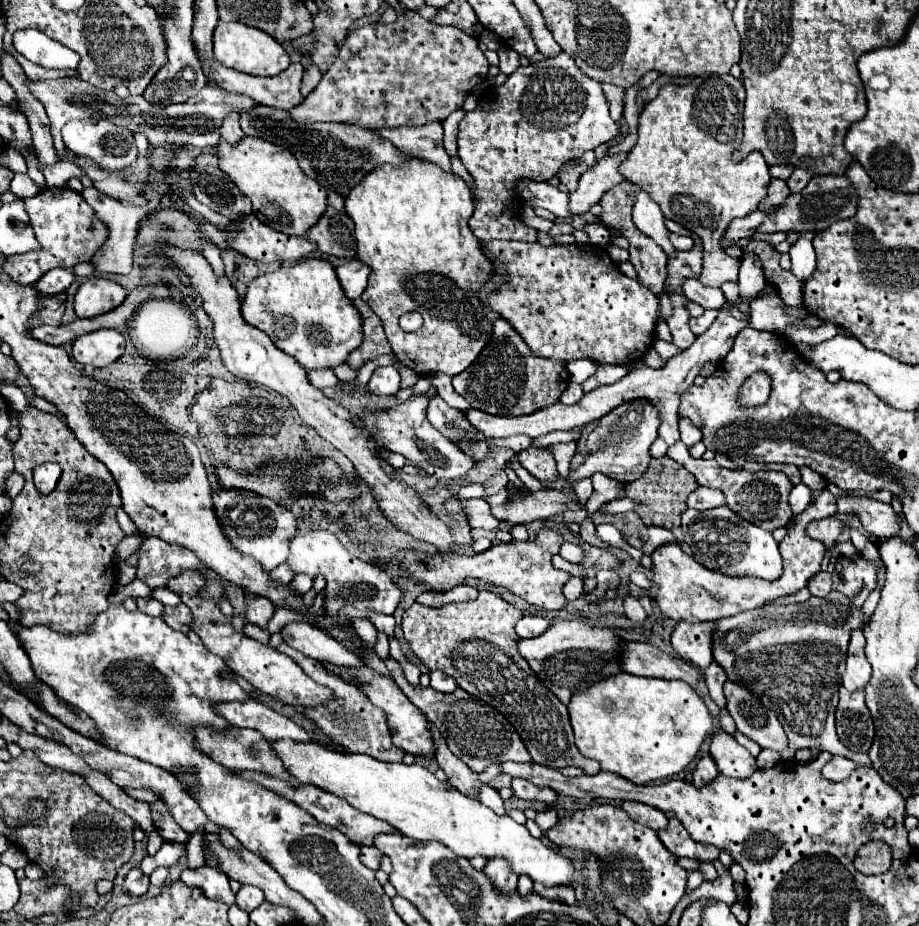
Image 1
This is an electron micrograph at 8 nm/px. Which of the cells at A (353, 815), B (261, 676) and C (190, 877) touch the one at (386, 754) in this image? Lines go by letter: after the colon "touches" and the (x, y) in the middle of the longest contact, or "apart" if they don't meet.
A: apart
B: touches (311, 678)
C: apart

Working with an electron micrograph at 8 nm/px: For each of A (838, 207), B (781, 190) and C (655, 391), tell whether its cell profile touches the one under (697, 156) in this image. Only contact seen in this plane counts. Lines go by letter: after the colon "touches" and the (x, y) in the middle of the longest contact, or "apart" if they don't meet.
A: touches (724, 234)
B: touches (766, 193)
C: touches (738, 269)

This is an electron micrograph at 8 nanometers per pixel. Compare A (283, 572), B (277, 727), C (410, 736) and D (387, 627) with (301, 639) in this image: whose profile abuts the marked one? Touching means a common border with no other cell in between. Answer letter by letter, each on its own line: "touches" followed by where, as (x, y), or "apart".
A: apart
B: apart
C: touches (355, 670)
D: apart

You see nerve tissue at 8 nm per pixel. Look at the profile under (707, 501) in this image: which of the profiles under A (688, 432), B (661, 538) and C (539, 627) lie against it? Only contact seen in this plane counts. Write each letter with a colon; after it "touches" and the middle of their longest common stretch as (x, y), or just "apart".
A: apart
B: apart
C: apart

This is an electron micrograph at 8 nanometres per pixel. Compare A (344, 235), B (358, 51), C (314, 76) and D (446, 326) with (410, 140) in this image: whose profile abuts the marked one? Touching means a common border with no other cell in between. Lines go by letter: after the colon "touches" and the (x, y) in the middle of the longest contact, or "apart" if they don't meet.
A: apart
B: touches (408, 126)
C: apart
D: touches (430, 161)

